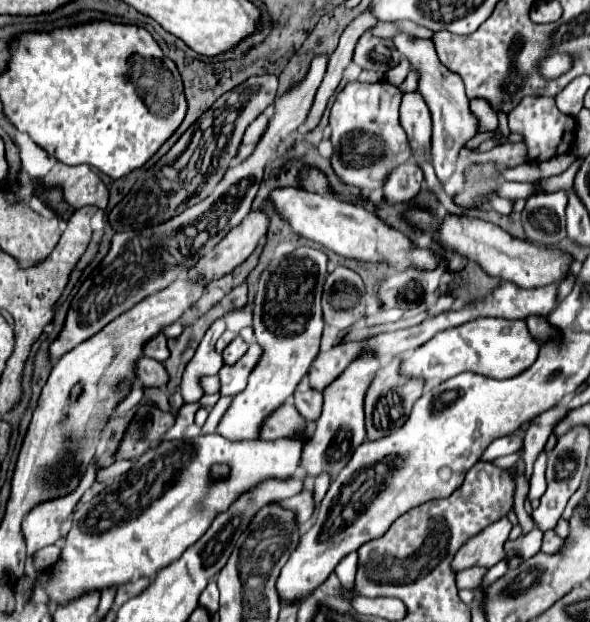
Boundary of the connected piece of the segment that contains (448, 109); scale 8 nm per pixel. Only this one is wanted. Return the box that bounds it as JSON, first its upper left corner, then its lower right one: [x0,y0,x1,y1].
[393,33,477,185]

